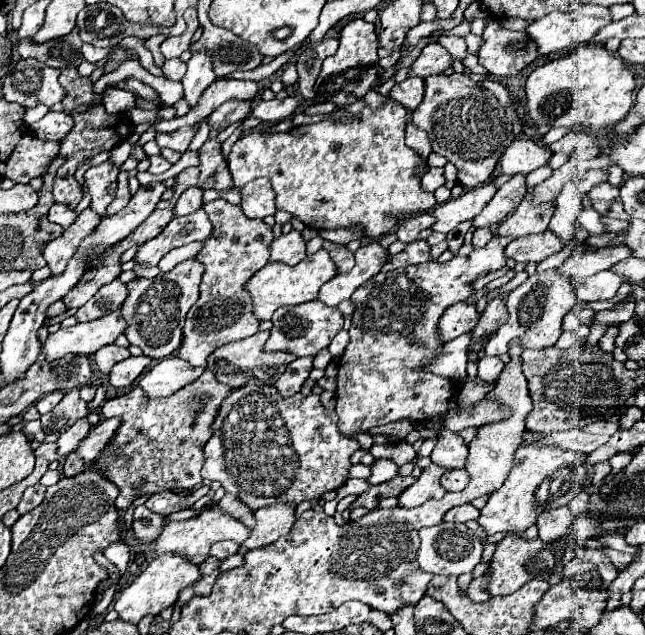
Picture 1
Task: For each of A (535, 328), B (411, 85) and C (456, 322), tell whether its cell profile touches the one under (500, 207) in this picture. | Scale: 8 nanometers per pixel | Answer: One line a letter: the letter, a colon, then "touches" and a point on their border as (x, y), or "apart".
A: apart
B: apart
C: apart

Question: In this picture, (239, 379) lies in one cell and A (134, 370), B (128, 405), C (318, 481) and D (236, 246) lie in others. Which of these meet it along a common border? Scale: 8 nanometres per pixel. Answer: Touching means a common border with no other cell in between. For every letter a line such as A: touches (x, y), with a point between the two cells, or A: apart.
A: apart
B: touches (218, 380)
C: touches (249, 384)
D: touches (227, 343)

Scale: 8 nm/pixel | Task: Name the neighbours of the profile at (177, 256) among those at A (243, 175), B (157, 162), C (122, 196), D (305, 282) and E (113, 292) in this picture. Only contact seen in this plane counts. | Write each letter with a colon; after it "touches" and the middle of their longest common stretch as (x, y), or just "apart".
A: apart
B: apart
C: apart
D: apart
E: apart

